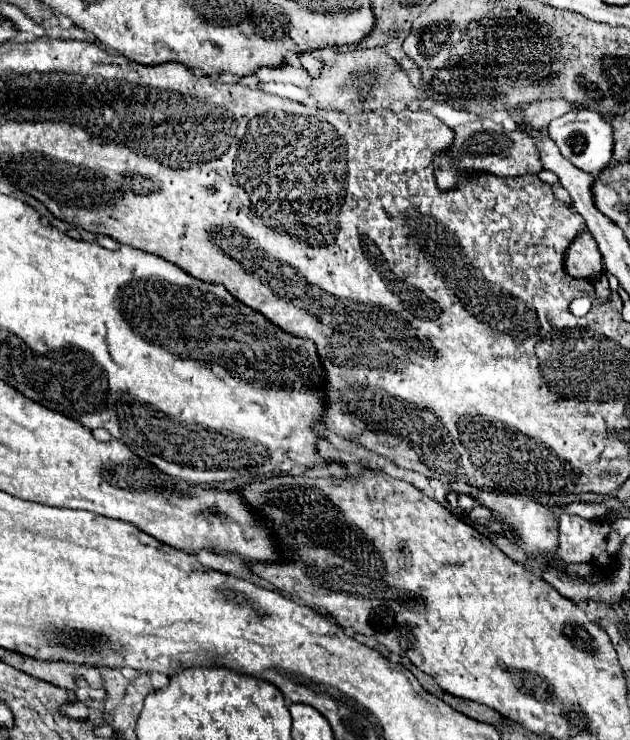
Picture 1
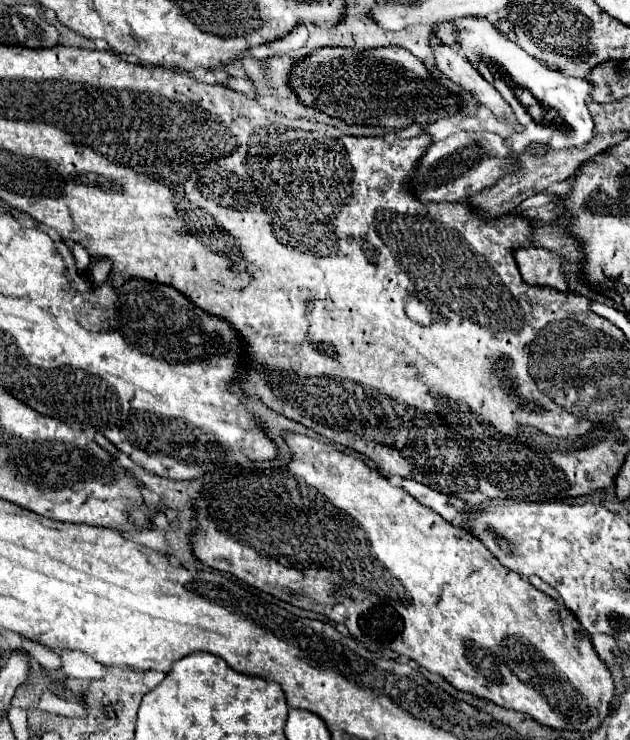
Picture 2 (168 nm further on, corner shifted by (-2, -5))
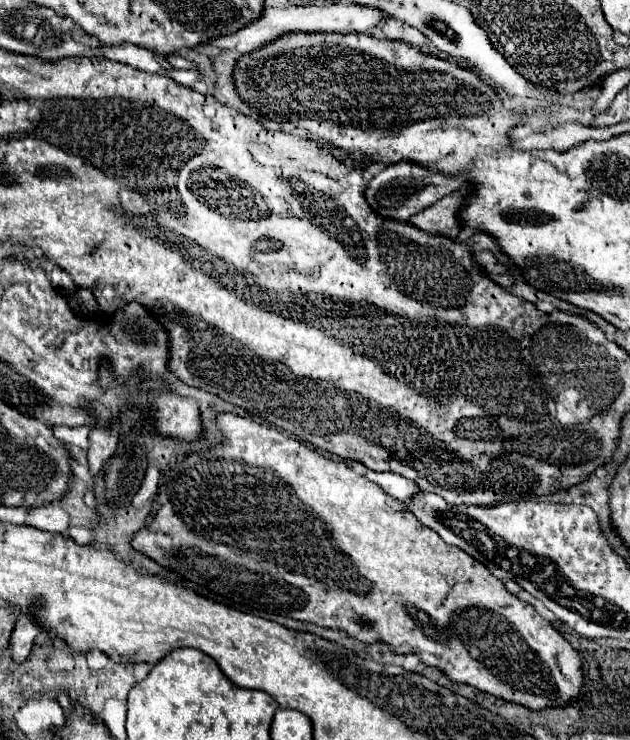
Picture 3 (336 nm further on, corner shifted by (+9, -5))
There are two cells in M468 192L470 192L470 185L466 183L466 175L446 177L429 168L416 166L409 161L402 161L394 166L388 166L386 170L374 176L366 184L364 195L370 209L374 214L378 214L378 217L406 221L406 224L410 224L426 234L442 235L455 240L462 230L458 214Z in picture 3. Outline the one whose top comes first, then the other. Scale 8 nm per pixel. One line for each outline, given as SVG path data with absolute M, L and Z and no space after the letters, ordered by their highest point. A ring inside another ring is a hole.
M402 161L379 172L366 184L365 201L378 217L394 221L406 221L414 214L428 209L434 202L452 194L466 184L466 175L446 177L429 168L416 166L409 161Z
M466 183L459 190L428 206L428 209L414 214L406 220L406 224L426 234L442 235L455 240L462 230L458 214L468 192L470 185Z

